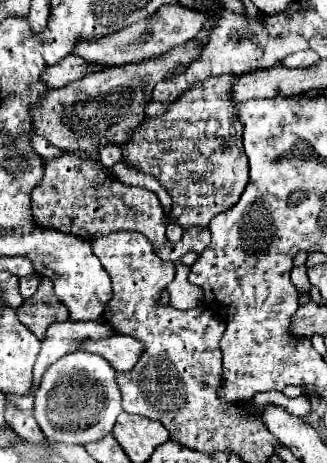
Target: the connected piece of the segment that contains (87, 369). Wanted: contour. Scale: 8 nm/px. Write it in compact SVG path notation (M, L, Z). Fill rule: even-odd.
M74 351L58 359L44 371L40 387L34 391L36 407L34 419L42 433L52 441L86 445L108 435L122 413L120 391L116 385L116 371L98 355Z

